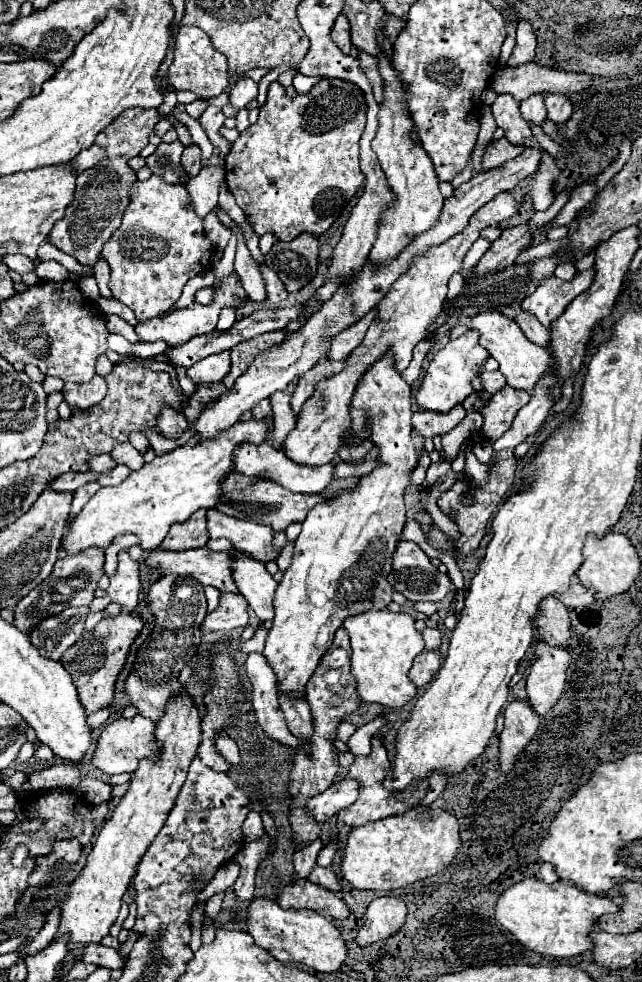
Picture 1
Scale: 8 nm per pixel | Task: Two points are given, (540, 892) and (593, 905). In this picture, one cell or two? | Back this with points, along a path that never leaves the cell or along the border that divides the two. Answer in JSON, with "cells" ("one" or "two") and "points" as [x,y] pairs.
{"cells":"one","points":[[549,897]]}

